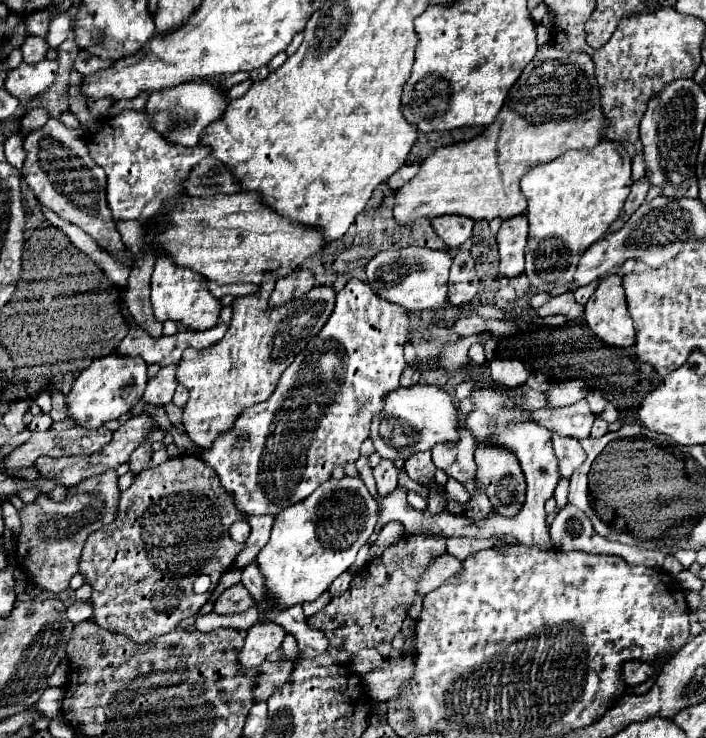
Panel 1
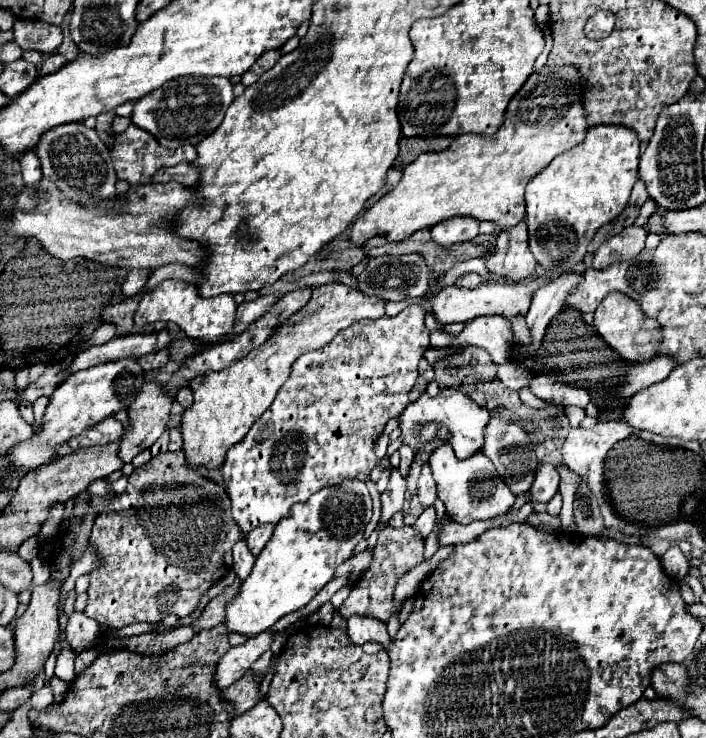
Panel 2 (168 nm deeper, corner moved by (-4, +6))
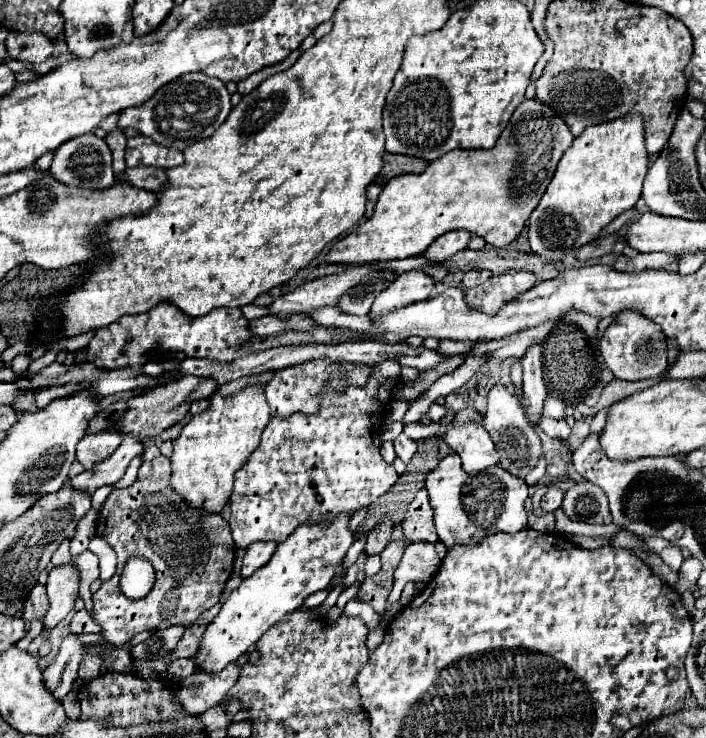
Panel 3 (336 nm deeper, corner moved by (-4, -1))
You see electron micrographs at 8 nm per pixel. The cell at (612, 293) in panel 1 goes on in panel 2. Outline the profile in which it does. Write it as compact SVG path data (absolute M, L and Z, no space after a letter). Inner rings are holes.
M616 293L608 295L608 299L604 299L604 303L600 303L600 309L596 309L594 313L594 327L600 333L600 337L626 361L644 363L660 353L660 341L662 341L660 323L646 321L642 307L636 301L628 299L626 295Z

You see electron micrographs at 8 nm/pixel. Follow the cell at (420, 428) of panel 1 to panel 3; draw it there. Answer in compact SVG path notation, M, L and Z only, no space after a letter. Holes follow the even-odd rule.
M480 422L452 424L440 436L440 442L444 442L452 452L462 458L462 468L468 474L478 474L498 464L498 452L494 448L494 442Z

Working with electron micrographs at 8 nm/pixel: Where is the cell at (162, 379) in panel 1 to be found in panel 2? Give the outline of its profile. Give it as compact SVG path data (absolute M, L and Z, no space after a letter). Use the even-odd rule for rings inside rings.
M150 381L142 387L140 395L128 407L128 427L122 435L118 457L130 463L136 453L150 449L150 445L164 433L164 425L170 415L172 399L164 399L160 385Z

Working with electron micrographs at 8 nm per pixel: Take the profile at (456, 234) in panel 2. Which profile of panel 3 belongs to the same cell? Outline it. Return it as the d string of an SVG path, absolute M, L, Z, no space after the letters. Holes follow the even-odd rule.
M452 230L452 232L436 238L436 242L432 242L428 246L424 256L432 262L444 262L444 260L452 258L456 252L464 250L468 246L470 238L472 238L472 234L468 234L468 230Z

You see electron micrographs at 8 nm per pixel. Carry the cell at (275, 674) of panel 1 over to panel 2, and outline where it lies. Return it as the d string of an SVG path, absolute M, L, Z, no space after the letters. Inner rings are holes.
M248 671L240 681L222 691L222 699L234 705L234 715L242 715L252 709L260 701L258 685L252 679L252 671Z

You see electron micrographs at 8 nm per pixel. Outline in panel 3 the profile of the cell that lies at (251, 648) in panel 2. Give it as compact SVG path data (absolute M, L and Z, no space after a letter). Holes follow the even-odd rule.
M236 662L228 664L222 672L216 674L196 670L192 676L176 684L176 700L182 702L188 714L202 714L208 708L220 704L238 678L240 666Z

